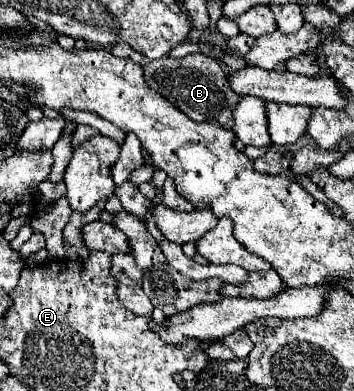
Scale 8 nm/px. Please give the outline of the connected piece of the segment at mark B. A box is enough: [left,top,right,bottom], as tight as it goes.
[111,44,239,128]

